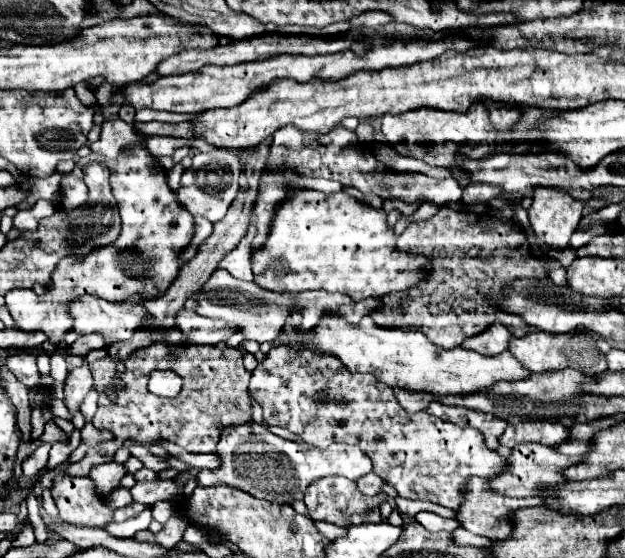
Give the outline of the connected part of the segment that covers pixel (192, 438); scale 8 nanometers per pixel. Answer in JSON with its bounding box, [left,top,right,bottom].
[90,345,252,453]

